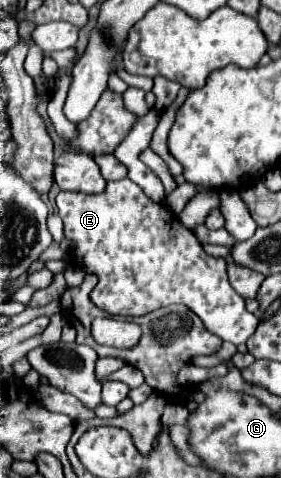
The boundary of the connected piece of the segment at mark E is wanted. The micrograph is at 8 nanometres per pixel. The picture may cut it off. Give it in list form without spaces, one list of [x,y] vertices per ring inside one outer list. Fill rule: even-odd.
[[[130,178],[108,182],[106,190],[100,194],[60,192],[56,196],[56,204],[64,222],[64,236],[74,240],[72,260],[86,272],[98,276],[98,286],[90,294],[98,308],[120,316],[144,316],[168,304],[184,304],[204,322],[208,332],[214,332],[224,342],[238,346],[256,332],[260,320],[256,314],[246,310],[242,296],[236,294],[236,290],[230,286],[226,260],[208,256],[202,244],[196,240],[194,232],[188,230],[174,212],[168,212],[164,204],[152,204],[144,196],[142,188]],[[180,286],[190,286],[192,292],[180,292]]]

